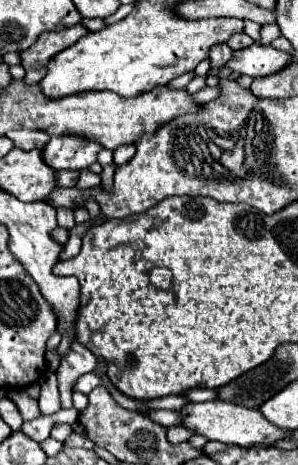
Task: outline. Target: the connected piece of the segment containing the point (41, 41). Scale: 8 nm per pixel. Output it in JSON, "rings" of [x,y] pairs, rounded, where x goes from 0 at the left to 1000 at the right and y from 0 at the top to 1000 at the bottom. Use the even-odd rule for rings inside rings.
{"rings":[[[272,49],[218,58],[205,67],[151,67],[131,75],[131,84],[70,114],[77,127],[77,144],[84,144],[81,174],[91,183],[117,183],[144,170],[151,161],[151,144],[164,123],[178,123],[185,114],[225,105],[232,97],[258,92],[279,75],[292,75],[292,58],[279,58]]]}

